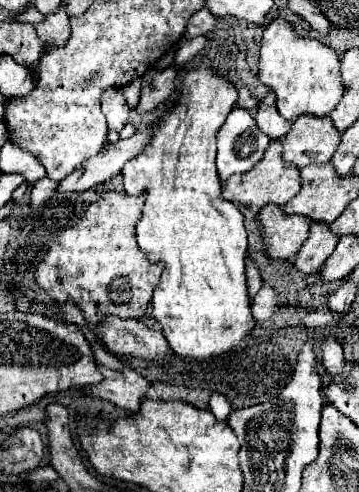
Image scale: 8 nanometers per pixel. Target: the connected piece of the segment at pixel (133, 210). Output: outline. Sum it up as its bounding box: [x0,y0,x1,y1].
[35,192,161,324]

